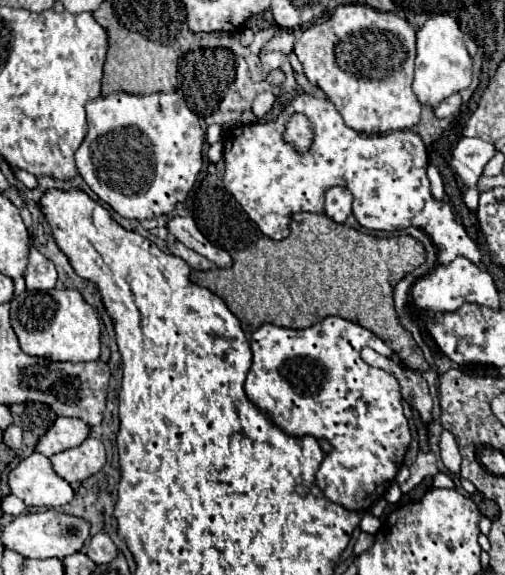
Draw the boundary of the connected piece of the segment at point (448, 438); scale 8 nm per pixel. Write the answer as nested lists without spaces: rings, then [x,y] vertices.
[[[442,431],[440,433],[440,457],[446,465],[446,469],[460,479],[460,453],[458,453],[458,445],[454,441],[454,435],[450,431]]]

